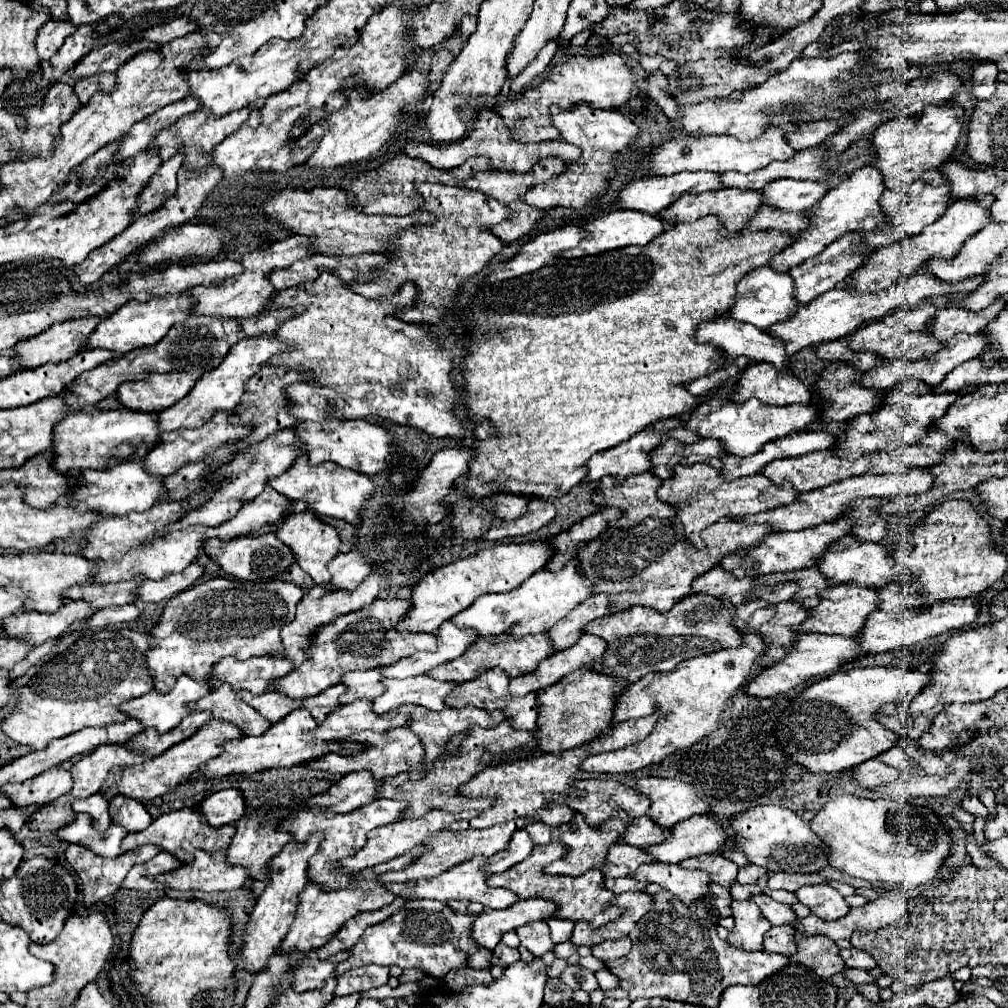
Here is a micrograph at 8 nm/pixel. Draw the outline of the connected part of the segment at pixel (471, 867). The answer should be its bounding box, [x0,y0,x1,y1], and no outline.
[385,859,519,909]

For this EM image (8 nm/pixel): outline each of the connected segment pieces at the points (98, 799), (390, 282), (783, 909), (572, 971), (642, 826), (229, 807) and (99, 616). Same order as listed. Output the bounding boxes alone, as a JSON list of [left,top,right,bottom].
[[73,793,111,829],[349,185,513,325],[751,893,797,925],[561,965,599,993],[625,815,671,847],[201,787,247,827],[73,605,143,629]]

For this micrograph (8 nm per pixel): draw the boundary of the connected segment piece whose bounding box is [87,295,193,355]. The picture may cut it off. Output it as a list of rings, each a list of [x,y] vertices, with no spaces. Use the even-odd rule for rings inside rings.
[[[169,295],[169,297],[153,297],[145,303],[139,303],[135,299],[127,301],[123,307],[119,307],[115,313],[111,313],[101,325],[97,325],[97,329],[91,333],[87,347],[99,347],[99,349],[109,349],[117,355],[125,355],[131,349],[137,347],[147,347],[147,345],[155,345],[157,341],[161,341],[161,337],[165,337],[165,333],[177,325],[183,323],[185,319],[189,319],[189,315],[193,313],[193,305],[191,299],[185,295]]]

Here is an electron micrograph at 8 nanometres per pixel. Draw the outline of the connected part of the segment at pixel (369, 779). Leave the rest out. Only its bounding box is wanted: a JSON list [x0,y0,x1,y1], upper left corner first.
[307,771,381,813]

